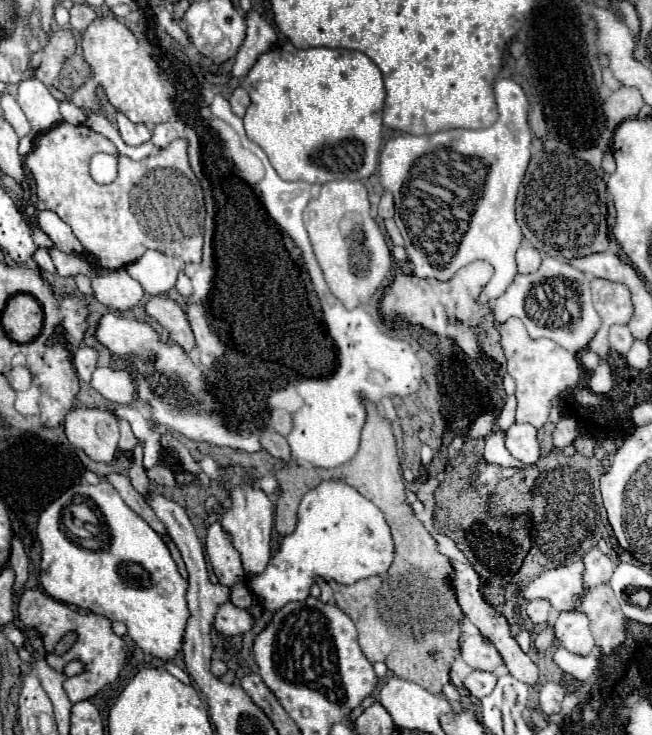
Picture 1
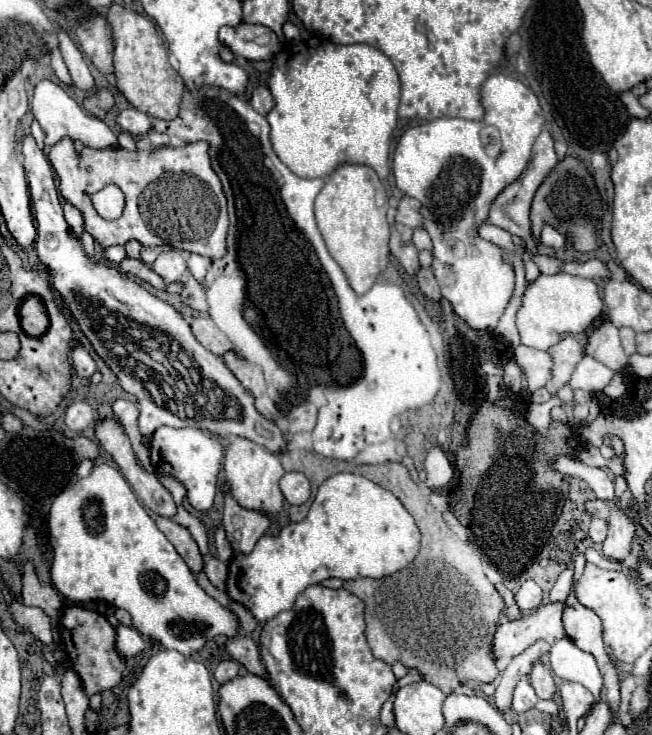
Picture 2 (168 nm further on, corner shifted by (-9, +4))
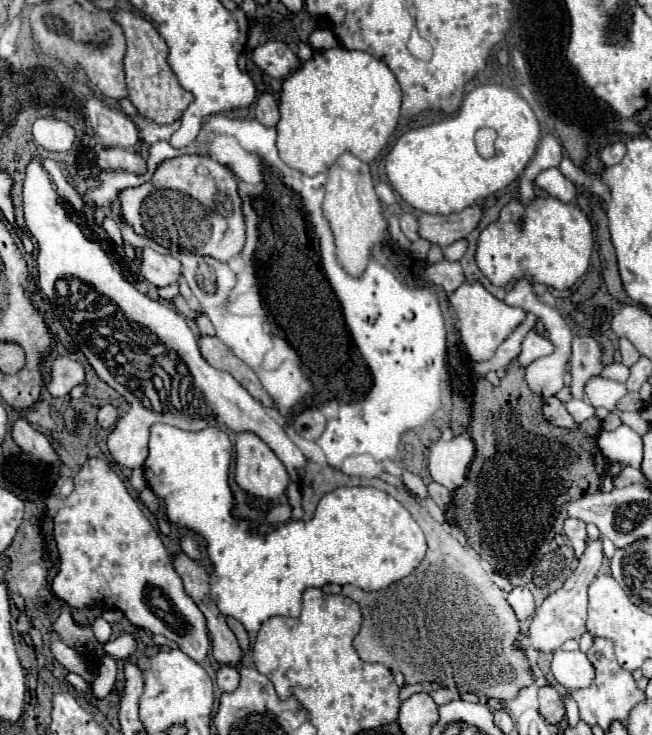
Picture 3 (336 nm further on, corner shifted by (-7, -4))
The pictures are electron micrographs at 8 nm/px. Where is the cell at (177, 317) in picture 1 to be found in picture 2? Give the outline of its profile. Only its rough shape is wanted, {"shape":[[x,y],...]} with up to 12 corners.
{"shape":[[195,315],[191,331],[213,355],[233,349],[209,315]]}

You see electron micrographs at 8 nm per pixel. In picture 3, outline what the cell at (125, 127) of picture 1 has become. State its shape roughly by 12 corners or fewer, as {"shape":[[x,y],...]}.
{"shape":[[87,99],[101,147],[133,149],[139,131],[125,113]]}

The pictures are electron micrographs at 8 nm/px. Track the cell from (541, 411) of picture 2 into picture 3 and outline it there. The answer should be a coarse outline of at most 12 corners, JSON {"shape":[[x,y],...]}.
{"shape":[[571,399],[565,407],[577,425],[595,415],[595,407],[583,399]]}

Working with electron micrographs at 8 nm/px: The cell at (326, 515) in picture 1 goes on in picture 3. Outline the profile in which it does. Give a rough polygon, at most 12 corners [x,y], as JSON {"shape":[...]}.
{"shape":[[151,427],[169,521],[207,541],[247,631],[307,587],[379,591],[427,543],[397,499],[339,487],[267,535],[235,507],[219,427]]}

